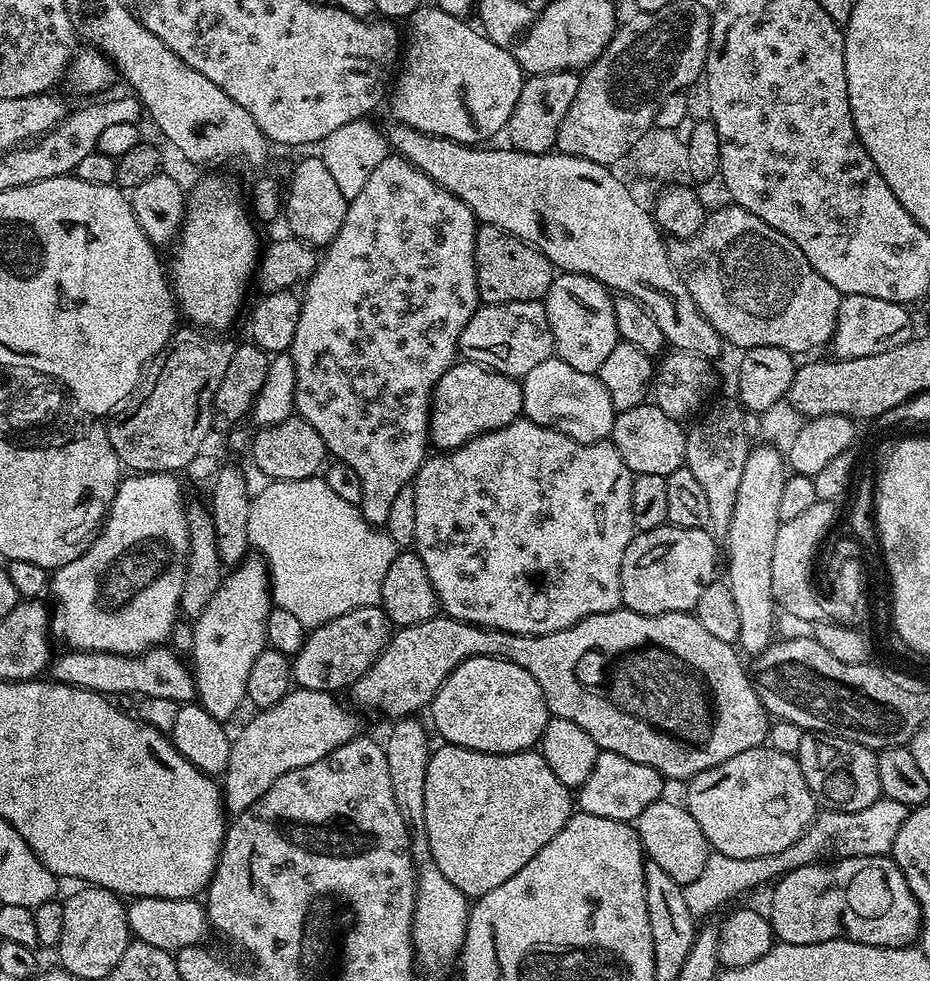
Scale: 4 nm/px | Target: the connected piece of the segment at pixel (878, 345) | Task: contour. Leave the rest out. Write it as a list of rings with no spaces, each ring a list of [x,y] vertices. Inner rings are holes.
[[[844,296],[838,306],[838,318],[836,329],[832,332],[830,348],[835,355],[842,360],[850,358],[866,358],[870,354],[882,354],[886,350],[894,350],[894,346],[902,346],[907,340],[913,339],[912,316],[909,309],[902,304],[886,302],[882,298],[870,298],[869,296]]]

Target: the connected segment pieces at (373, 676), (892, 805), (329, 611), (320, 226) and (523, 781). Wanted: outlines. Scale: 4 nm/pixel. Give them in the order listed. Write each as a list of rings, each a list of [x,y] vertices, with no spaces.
[[[621,606],[606,614],[594,614],[566,630],[558,630],[541,636],[523,636],[522,634],[510,634],[506,630],[479,628],[473,624],[455,620],[452,616],[437,614],[426,622],[418,622],[405,628],[397,627],[393,631],[392,639],[388,641],[388,645],[384,647],[382,654],[374,662],[374,666],[370,666],[370,670],[366,670],[366,674],[362,674],[362,678],[358,678],[358,682],[352,684],[350,695],[353,700],[351,703],[357,709],[369,708],[372,712],[381,712],[384,716],[392,716],[391,718],[408,718],[413,714],[420,714],[416,712],[422,711],[423,708],[425,711],[431,705],[442,682],[446,682],[446,678],[450,678],[450,674],[454,670],[458,670],[458,666],[462,666],[462,662],[479,656],[500,656],[503,660],[509,660],[525,668],[530,674],[530,678],[534,678],[534,682],[538,682],[549,713],[582,726],[582,730],[586,730],[586,734],[590,734],[590,738],[594,738],[600,752],[622,754],[622,758],[630,758],[630,762],[642,762],[642,766],[655,766],[665,781],[687,782],[693,776],[702,774],[702,770],[710,770],[714,766],[726,762],[726,758],[734,758],[734,754],[742,754],[751,748],[761,747],[768,739],[770,717],[764,710],[764,703],[754,691],[753,681],[744,680],[744,664],[740,661],[739,655],[741,656],[741,653],[733,645],[723,644],[719,638],[714,638],[702,626],[702,622],[696,620],[695,615],[686,612],[667,612],[661,616],[651,616],[650,614],[638,614],[634,610]]]
[[[881,798],[875,800],[870,806],[866,806],[866,810],[858,810],[857,812],[821,811],[812,821],[811,826],[798,838],[798,842],[794,842],[794,846],[786,846],[786,850],[782,850],[778,854],[770,854],[762,858],[726,858],[726,854],[709,851],[706,867],[702,870],[702,874],[698,874],[698,878],[694,878],[694,882],[684,885],[686,907],[690,909],[692,916],[703,918],[703,916],[710,915],[719,904],[724,904],[727,900],[732,900],[735,896],[740,896],[743,892],[748,892],[751,888],[766,883],[767,880],[769,882],[775,881],[784,873],[793,872],[795,868],[801,868],[807,864],[831,862],[846,856],[887,856],[891,853],[894,838],[902,826],[902,822],[908,817],[909,811],[910,808],[907,804],[899,804],[893,800]]]
[[[319,475],[301,480],[274,480],[265,483],[265,488],[260,493],[252,496],[252,505],[250,506],[250,522],[248,523],[248,542],[249,545],[262,557],[265,564],[268,565],[268,575],[272,585],[272,599],[275,607],[287,610],[289,614],[295,614],[298,622],[302,622],[305,629],[311,630],[329,624],[334,618],[346,614],[350,610],[359,608],[375,608],[380,603],[382,594],[382,578],[386,578],[386,570],[390,570],[390,562],[394,562],[398,551],[394,538],[390,538],[387,532],[379,527],[370,525],[366,522],[364,515],[360,513],[357,505],[346,502],[346,498],[341,498],[330,490],[330,486]]]
[[[319,155],[308,156],[296,164],[292,172],[292,181],[286,188],[286,199],[282,204],[283,219],[288,219],[288,228],[297,240],[306,240],[313,246],[327,246],[342,230],[342,222],[346,218],[348,199],[338,190],[330,170],[326,170],[326,162]]]
[[[447,742],[441,748],[431,749],[426,766],[426,834],[430,854],[450,882],[469,898],[490,894],[502,886],[506,878],[514,878],[562,826],[566,826],[574,811],[573,793],[558,782],[558,777],[539,751],[507,752],[495,756],[492,752],[479,752]]]

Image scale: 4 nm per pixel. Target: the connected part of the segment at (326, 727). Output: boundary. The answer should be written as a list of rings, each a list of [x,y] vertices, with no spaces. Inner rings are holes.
[[[293,687],[286,698],[282,698],[282,702],[259,709],[255,713],[256,717],[240,733],[235,733],[231,741],[229,764],[222,775],[222,799],[225,813],[229,817],[235,818],[243,814],[259,796],[270,790],[270,786],[274,786],[274,782],[278,782],[278,778],[282,778],[282,774],[310,766],[310,762],[318,762],[318,758],[326,758],[326,754],[338,750],[338,746],[356,739],[361,731],[360,724],[356,721],[357,713],[351,707],[343,708],[336,700],[339,699],[330,692]]]

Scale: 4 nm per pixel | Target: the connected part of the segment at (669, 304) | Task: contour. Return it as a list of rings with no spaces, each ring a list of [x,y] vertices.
[[[399,122],[393,125],[392,129],[387,129],[386,135],[395,155],[406,158],[418,166],[418,170],[434,178],[438,186],[466,202],[480,224],[493,224],[534,245],[550,261],[553,269],[589,276],[613,293],[634,298],[648,309],[654,322],[658,322],[658,330],[662,330],[665,341],[675,351],[693,352],[707,358],[715,358],[719,354],[722,341],[718,330],[702,318],[702,310],[698,310],[694,298],[690,298],[690,290],[686,290],[678,278],[668,257],[665,233],[656,223],[653,213],[649,209],[647,212],[636,201],[635,194],[612,173],[611,167],[590,162],[581,156],[567,156],[559,150],[534,154],[517,152],[511,146],[469,146],[429,136]]]

